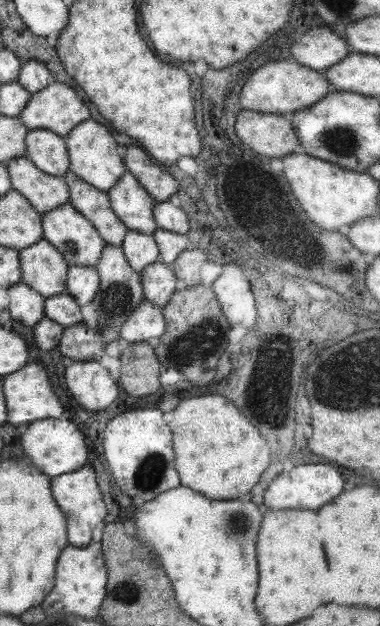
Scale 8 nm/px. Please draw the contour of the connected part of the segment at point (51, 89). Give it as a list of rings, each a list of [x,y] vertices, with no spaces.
[[[53,80],[51,84],[47,84],[39,92],[30,94],[25,108],[17,117],[22,121],[23,126],[27,127],[27,130],[47,130],[65,140],[74,126],[77,126],[83,120],[89,119],[89,112],[69,86],[57,84],[57,81]]]

